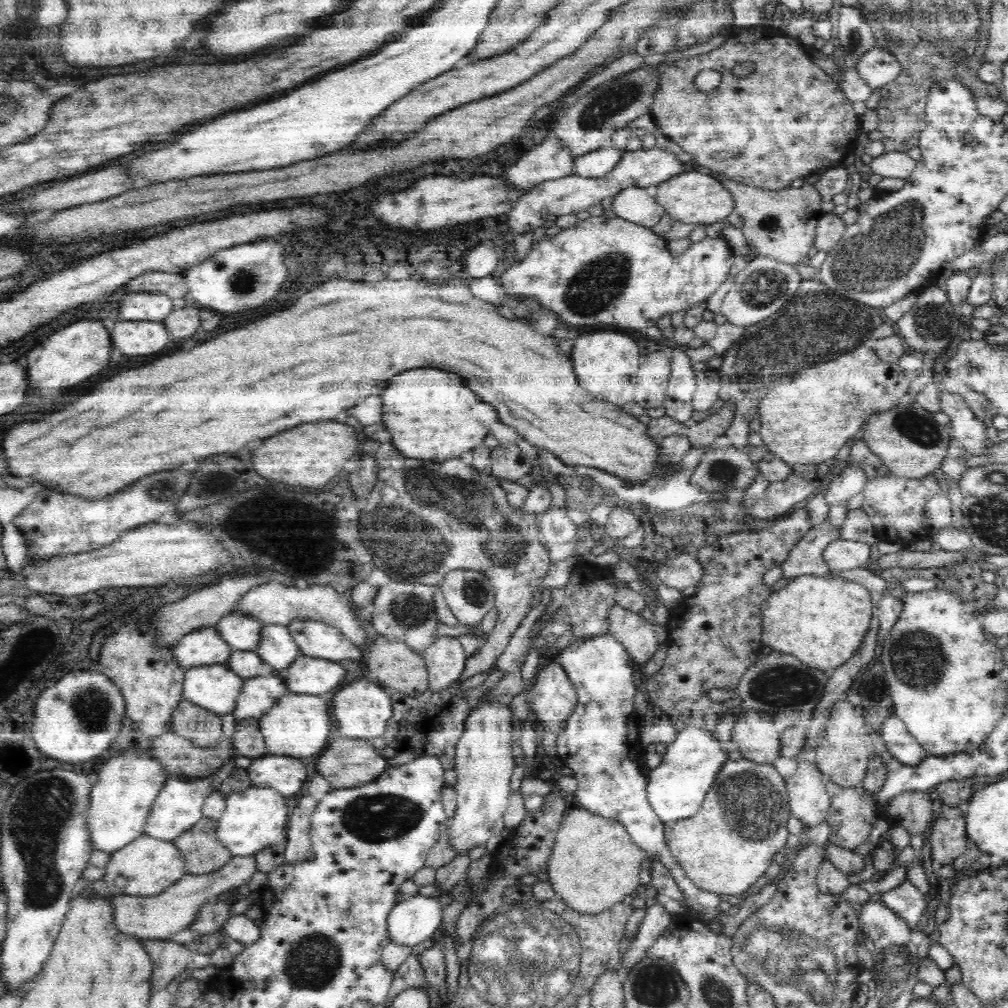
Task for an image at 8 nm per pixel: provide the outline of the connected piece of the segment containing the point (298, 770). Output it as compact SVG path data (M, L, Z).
M279 754L256 757L247 771L254 786L272 787L284 796L300 792L308 780L304 760Z

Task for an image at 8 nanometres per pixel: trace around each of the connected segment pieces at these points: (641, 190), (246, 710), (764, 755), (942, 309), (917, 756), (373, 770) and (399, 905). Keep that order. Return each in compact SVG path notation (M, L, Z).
M629 186L607 204L618 217L647 228L654 228L665 214L664 208L656 203L655 196L650 196L644 187Z
M262 676L247 679L232 712L237 721L246 718L260 719L286 695L282 676Z
M754 710L735 720L730 742L738 744L743 759L772 765L780 757L780 734L773 719L758 716Z
M929 286L925 291L920 292L920 298L896 324L910 350L917 351L921 356L932 354L940 356L946 352L952 339L961 336L966 320L960 315L959 309L950 302L944 288Z
M894 714L882 724L882 738L887 753L903 765L912 766L920 764L926 754L919 742L912 737L900 718Z
M336 738L318 758L316 770L318 776L324 776L332 784L332 788L352 788L352 786L363 785L374 781L386 770L386 760L380 756L380 752L368 739Z
M419 894L407 896L402 902L397 902L390 911L390 914L388 914L386 922L388 938L396 944L413 947L431 938L432 934L440 928L440 920L442 920L442 905L437 897L428 897Z

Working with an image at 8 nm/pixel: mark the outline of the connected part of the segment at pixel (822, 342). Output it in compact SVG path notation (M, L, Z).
M803 280L791 302L766 320L747 326L744 334L722 354L724 363L718 372L720 394L708 410L694 411L690 422L704 421L716 410L730 404L733 406L733 419L726 435L732 446L747 447L751 431L748 426L757 414L759 401L768 396L766 390L776 386L776 382L784 382L788 376L794 378L806 368L839 358L840 354L847 354L868 343L872 330L882 324L880 313L878 307L834 295L820 281Z

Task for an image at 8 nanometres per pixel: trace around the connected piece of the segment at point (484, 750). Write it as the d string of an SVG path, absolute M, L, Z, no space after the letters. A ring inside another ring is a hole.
M479 702L466 718L464 734L456 746L457 782L453 786L457 792L456 810L448 822L450 845L456 849L456 855L468 854L475 846L502 836L506 830L502 816L509 804L510 777L516 766L511 748L512 722L511 708L498 702Z

